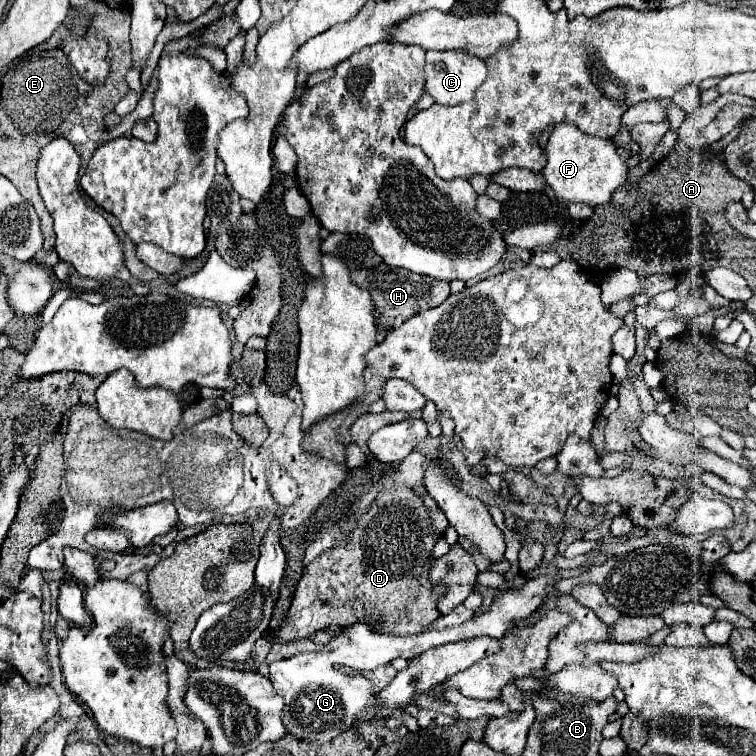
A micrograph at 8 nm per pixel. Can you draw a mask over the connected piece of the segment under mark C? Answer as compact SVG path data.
M426 52L426 92L434 98L436 104L456 106L474 98L474 92L486 78L486 64L476 56L468 56L464 52Z

